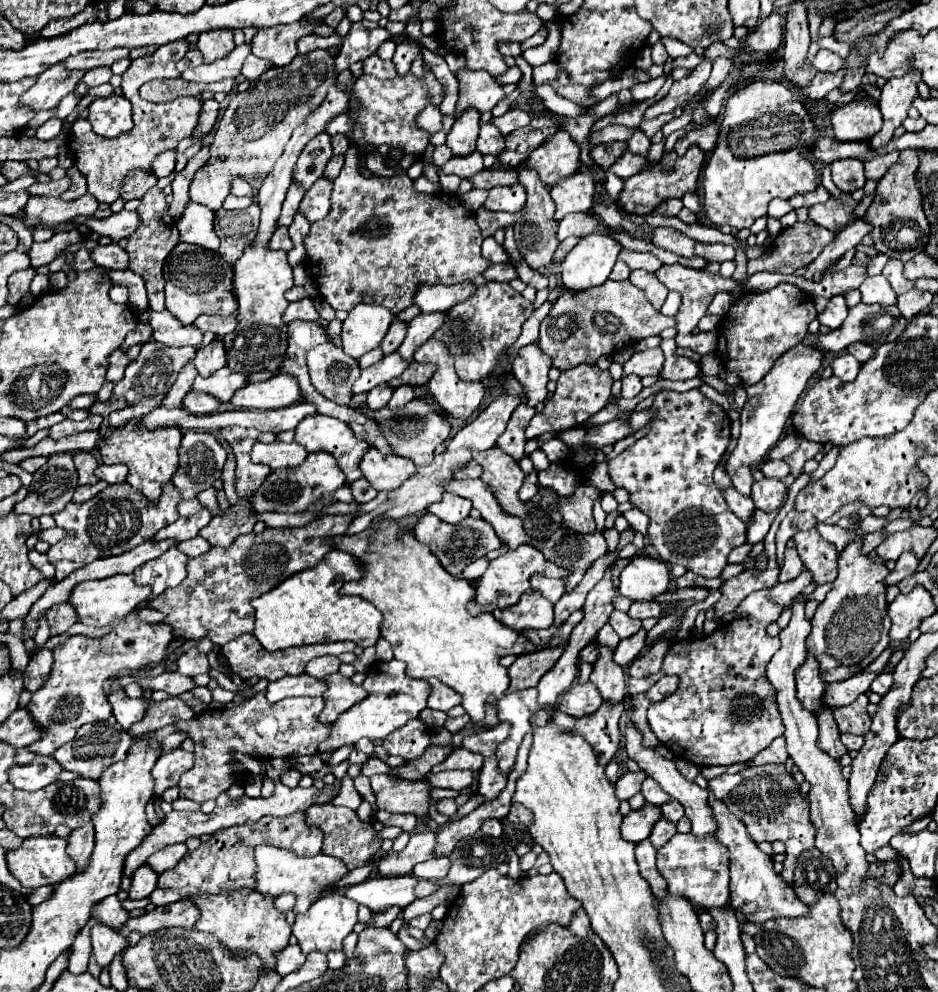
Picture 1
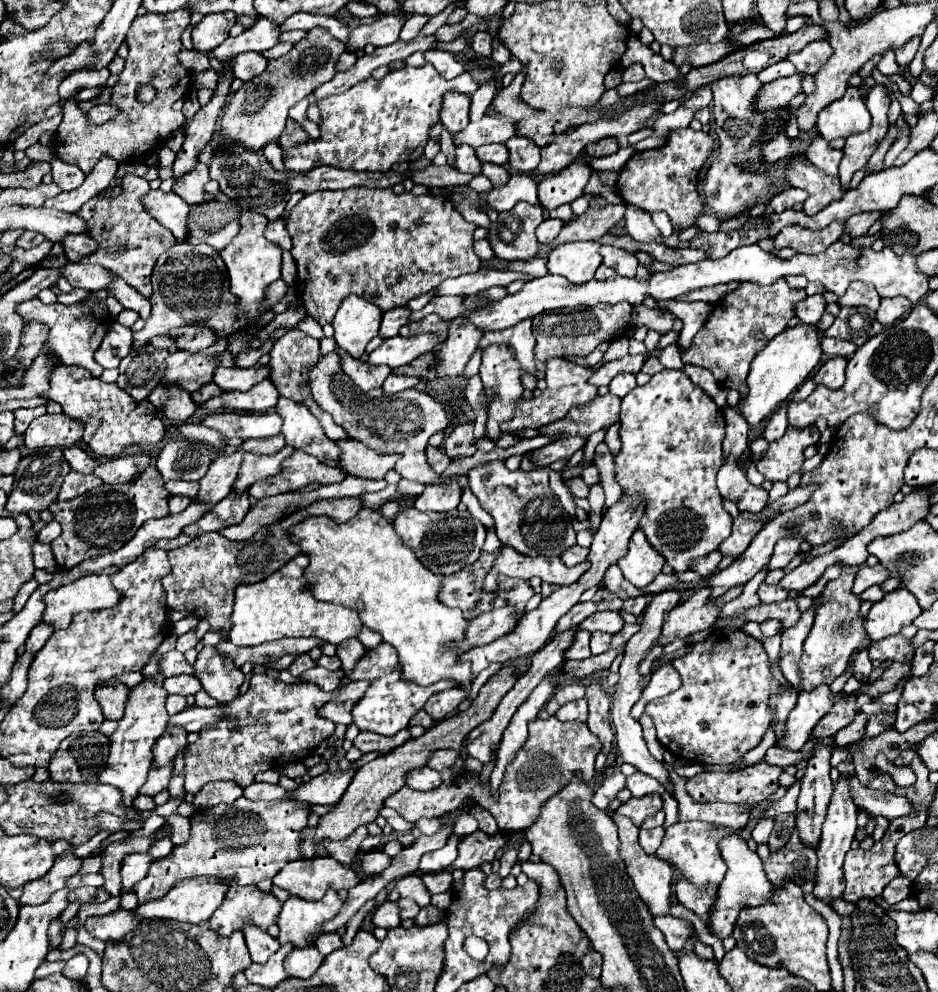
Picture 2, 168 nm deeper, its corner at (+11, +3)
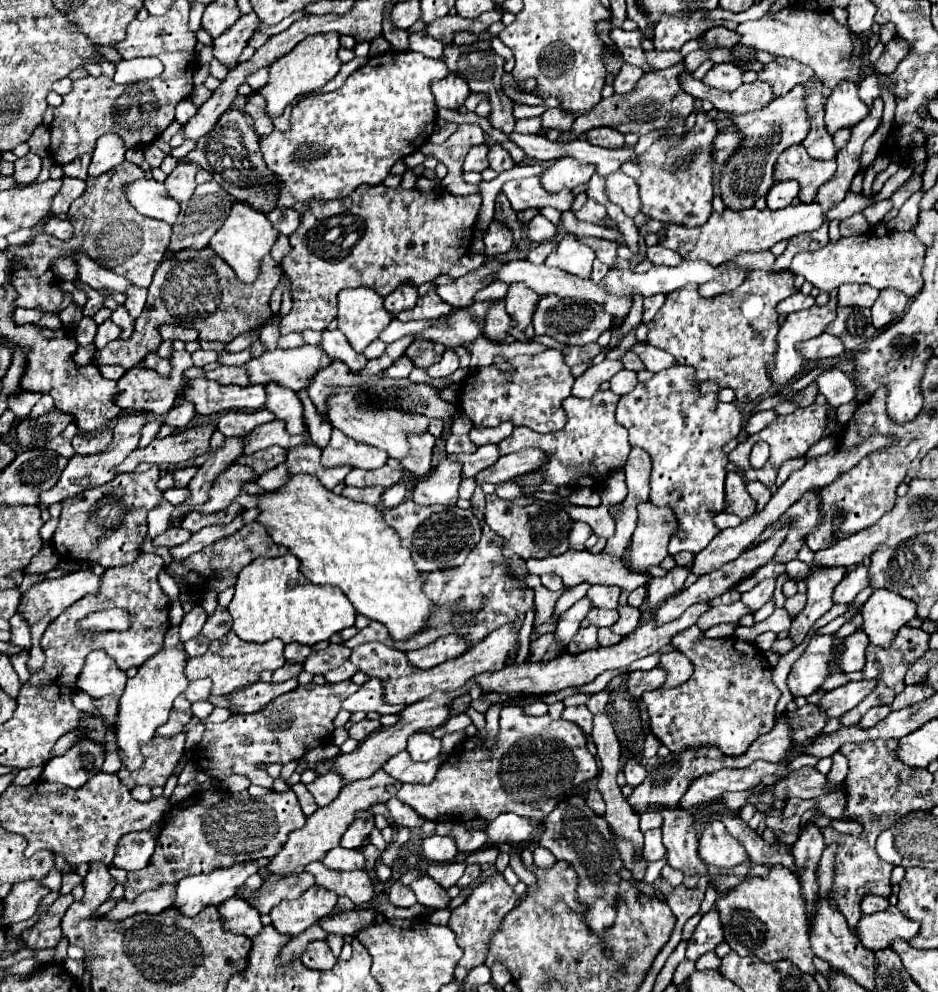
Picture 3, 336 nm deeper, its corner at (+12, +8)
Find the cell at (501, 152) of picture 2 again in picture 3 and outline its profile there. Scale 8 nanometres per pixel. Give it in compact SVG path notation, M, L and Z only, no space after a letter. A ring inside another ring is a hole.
M498 143L488 145L488 161L490 161L490 167L494 171L498 171L498 173L508 171L508 169L514 167L514 161L512 161L510 153L502 145L498 145Z

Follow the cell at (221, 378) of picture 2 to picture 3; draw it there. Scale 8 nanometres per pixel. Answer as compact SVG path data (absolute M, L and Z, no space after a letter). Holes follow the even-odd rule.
M298 347L298 349L276 349L272 353L264 353L254 357L244 365L248 371L250 385L256 383L276 383L280 387L288 387L292 391L300 391L308 387L314 373L330 363L330 357L320 347Z

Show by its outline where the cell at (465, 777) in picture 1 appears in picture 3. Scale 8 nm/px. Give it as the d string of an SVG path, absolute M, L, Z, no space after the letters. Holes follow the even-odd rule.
M402 751L402 753L394 755L392 759L388 759L384 763L384 771L388 775L392 775L394 779L402 781L402 783L422 783L422 785L428 785L436 777L436 771L438 771L440 763L442 763L440 759L418 763L418 761L414 761L408 755L408 751Z

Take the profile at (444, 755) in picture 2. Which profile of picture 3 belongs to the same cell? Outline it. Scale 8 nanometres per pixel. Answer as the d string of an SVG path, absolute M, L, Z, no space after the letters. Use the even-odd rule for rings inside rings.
M420 731L408 739L408 753L414 761L432 761L440 755L442 741L434 739L430 733Z

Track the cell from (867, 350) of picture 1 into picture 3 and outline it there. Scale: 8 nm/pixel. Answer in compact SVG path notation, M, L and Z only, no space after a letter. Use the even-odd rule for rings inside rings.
M822 333L816 339L808 339L808 343L804 341L798 347L808 361L810 359L828 359L828 357L834 359L844 353L844 343L828 333Z

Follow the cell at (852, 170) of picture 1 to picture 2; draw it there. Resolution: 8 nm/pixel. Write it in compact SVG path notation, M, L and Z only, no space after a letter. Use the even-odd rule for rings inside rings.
M817 136L805 150L805 156L811 164L815 164L817 168L821 168L825 174L837 176L837 166L841 162L843 150L835 150L829 146L829 142L825 142L821 136Z

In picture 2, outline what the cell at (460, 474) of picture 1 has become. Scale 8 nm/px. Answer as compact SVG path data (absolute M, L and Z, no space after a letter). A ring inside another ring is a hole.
M427 446L427 462L429 462L429 466L437 472L437 474L441 474L449 464L451 464L451 458L447 456L447 454L443 454L439 448L435 448L435 446Z

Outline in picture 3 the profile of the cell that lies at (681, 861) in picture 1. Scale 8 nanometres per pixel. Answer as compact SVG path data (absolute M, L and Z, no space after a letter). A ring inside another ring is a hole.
M702 821L698 823L698 855L706 865L730 869L746 859L746 851L738 839L728 835L722 821Z

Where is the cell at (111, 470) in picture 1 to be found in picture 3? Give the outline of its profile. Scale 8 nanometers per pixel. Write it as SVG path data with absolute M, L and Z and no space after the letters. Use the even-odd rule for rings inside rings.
M200 425L174 433L164 439L154 439L148 447L132 451L120 465L114 467L114 473L118 475L132 473L140 463L154 463L154 465L188 463L190 459L204 455L208 451L208 443L214 431L216 431L214 425Z

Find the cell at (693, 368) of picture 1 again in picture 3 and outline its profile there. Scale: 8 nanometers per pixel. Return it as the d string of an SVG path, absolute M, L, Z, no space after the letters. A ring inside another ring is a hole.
M628 351L628 353L622 357L622 363L624 363L626 369L632 369L632 371L642 371L642 369L644 369L642 359L640 359L634 351Z

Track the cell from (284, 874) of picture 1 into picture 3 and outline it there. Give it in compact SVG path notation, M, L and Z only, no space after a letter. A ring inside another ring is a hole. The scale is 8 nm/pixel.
M320 861L310 863L306 871L314 875L316 885L336 895L346 895L354 905L362 905L374 897L374 887L366 871L336 871L324 867Z

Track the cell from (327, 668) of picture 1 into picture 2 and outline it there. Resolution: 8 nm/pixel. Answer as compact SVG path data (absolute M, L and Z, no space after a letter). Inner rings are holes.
M301 654L291 666L289 666L289 672L291 672L291 676L301 676L305 670L309 670L309 668L313 668L315 666L315 662L307 656L307 654Z

